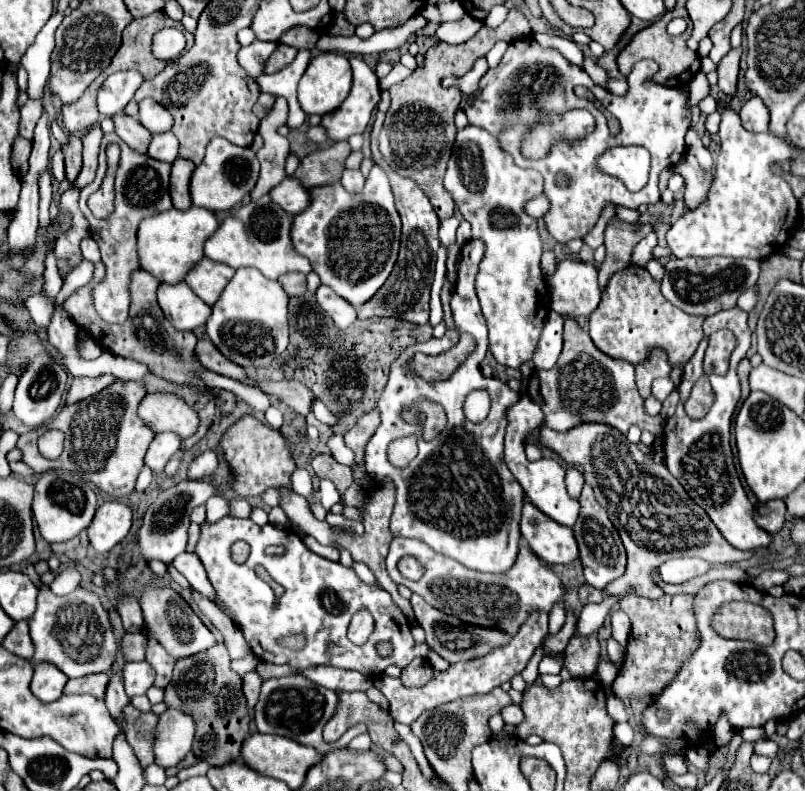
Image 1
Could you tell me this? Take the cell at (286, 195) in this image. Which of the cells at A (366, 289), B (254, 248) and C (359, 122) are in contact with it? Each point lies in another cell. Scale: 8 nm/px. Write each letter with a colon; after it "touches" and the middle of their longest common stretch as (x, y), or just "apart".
A: touches (308, 205)
B: touches (280, 205)
C: apart

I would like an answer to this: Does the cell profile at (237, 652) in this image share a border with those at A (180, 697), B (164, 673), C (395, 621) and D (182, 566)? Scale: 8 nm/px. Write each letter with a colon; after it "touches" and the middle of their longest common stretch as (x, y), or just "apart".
A: touches (227, 649)
B: apart
C: touches (240, 631)
D: touches (207, 599)

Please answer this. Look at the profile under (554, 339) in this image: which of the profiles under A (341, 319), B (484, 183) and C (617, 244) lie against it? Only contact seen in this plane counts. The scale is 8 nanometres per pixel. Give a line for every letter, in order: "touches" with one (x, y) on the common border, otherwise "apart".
A: apart
B: touches (539, 334)
C: apart

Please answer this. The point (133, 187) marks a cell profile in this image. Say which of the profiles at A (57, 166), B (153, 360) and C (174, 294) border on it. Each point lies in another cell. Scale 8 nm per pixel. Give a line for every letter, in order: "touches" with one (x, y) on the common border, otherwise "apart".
A: apart
B: touches (129, 293)
C: apart

